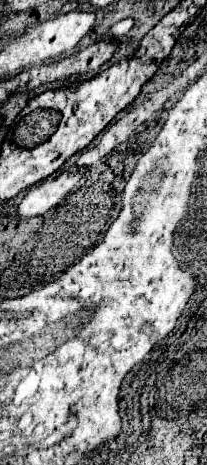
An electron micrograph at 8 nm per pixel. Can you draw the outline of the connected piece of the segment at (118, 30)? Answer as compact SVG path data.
M132 19L118 21L116 25L112 25L112 27L110 27L110 35L112 35L114 39L120 39L120 37L124 37L124 35L132 29L132 25L134 25L134 21L132 21Z

